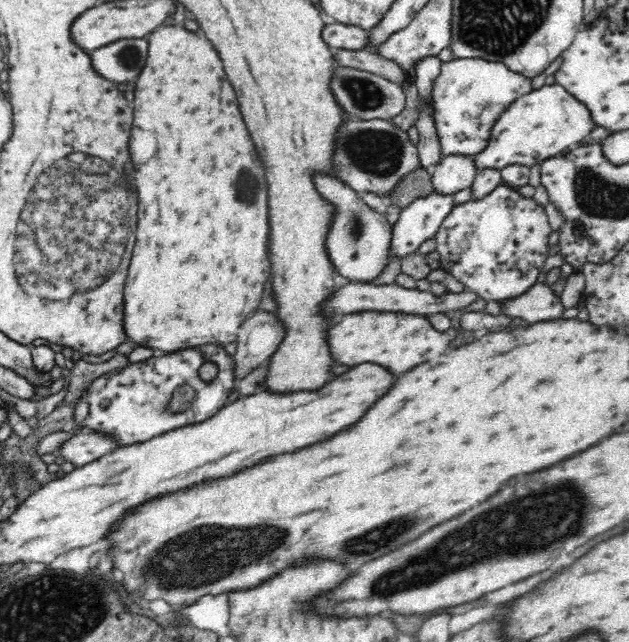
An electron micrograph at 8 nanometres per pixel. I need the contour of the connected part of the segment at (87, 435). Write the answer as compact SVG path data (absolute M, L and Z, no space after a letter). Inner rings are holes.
M78 430L70 438L61 442L53 454L66 462L70 462L75 467L81 467L116 448L118 448L117 444L106 434Z

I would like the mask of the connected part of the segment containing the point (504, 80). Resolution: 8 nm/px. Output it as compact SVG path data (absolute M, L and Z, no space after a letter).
M455 58L441 61L440 74L433 80L427 106L444 156L473 155L487 143L492 125L517 98L528 94L530 80L510 72L501 62L486 62L481 58Z

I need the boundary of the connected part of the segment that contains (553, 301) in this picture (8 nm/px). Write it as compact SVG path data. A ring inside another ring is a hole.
M536 283L524 294L497 303L504 316L521 318L527 324L558 320L564 312L560 298L544 283Z

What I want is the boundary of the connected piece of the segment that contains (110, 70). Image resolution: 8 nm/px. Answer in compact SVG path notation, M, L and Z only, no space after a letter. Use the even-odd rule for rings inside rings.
M146 38L122 39L88 53L92 70L106 80L128 83L142 72L149 42Z

